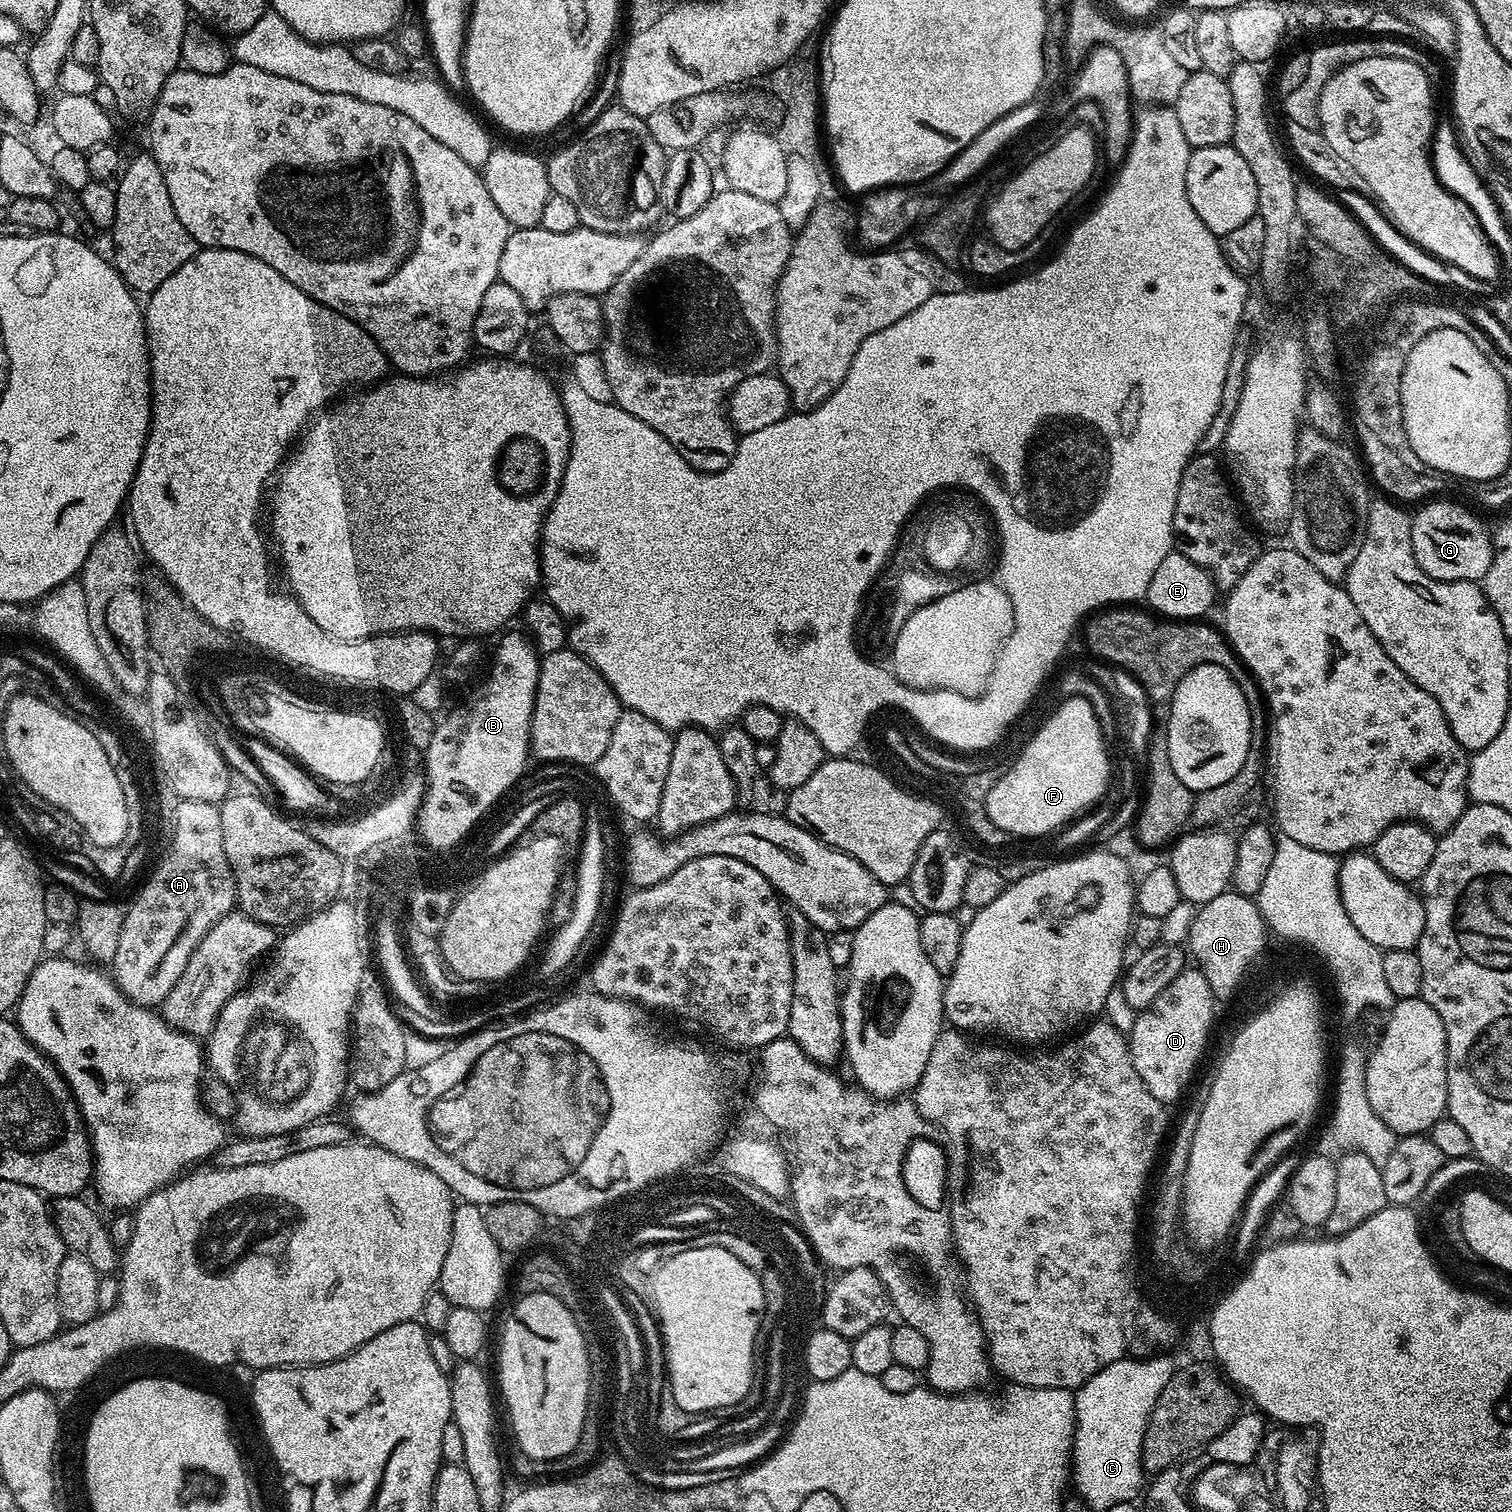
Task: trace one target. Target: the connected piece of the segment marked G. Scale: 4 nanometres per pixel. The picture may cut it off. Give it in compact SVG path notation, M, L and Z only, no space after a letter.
M1432 498L1421 503L1412 516L1410 542L1414 558L1426 575L1435 580L1483 581L1492 561L1492 532L1474 513L1452 500Z

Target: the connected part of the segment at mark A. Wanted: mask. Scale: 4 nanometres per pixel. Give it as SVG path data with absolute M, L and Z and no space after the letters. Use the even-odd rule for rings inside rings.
M185 800L180 811L179 831L175 848L160 870L151 869L152 884L148 885L141 897L133 897L127 905L122 935L118 941L118 951L114 954L110 965L111 975L120 990L135 1004L155 1009L163 1005L164 999L174 990L178 978L182 978L182 970L190 962L198 942L218 921L237 907L236 883L230 870L230 862L226 858L226 846L222 846L222 818L217 805L210 802Z

